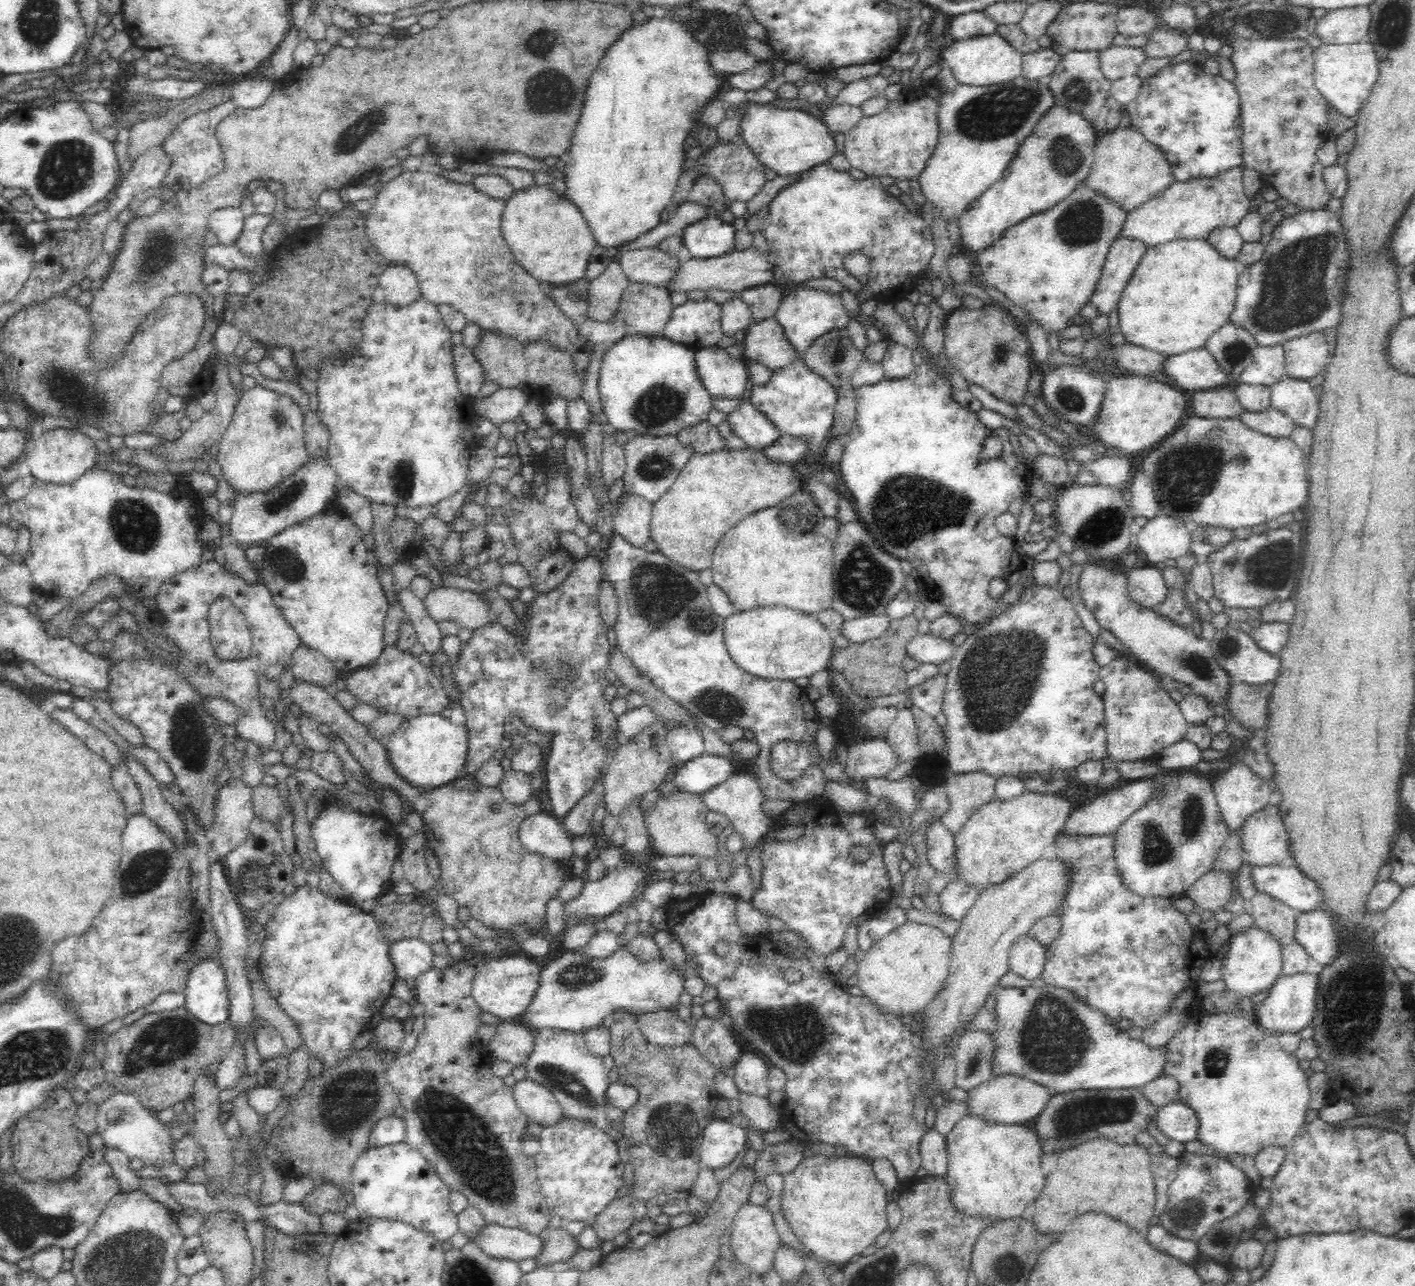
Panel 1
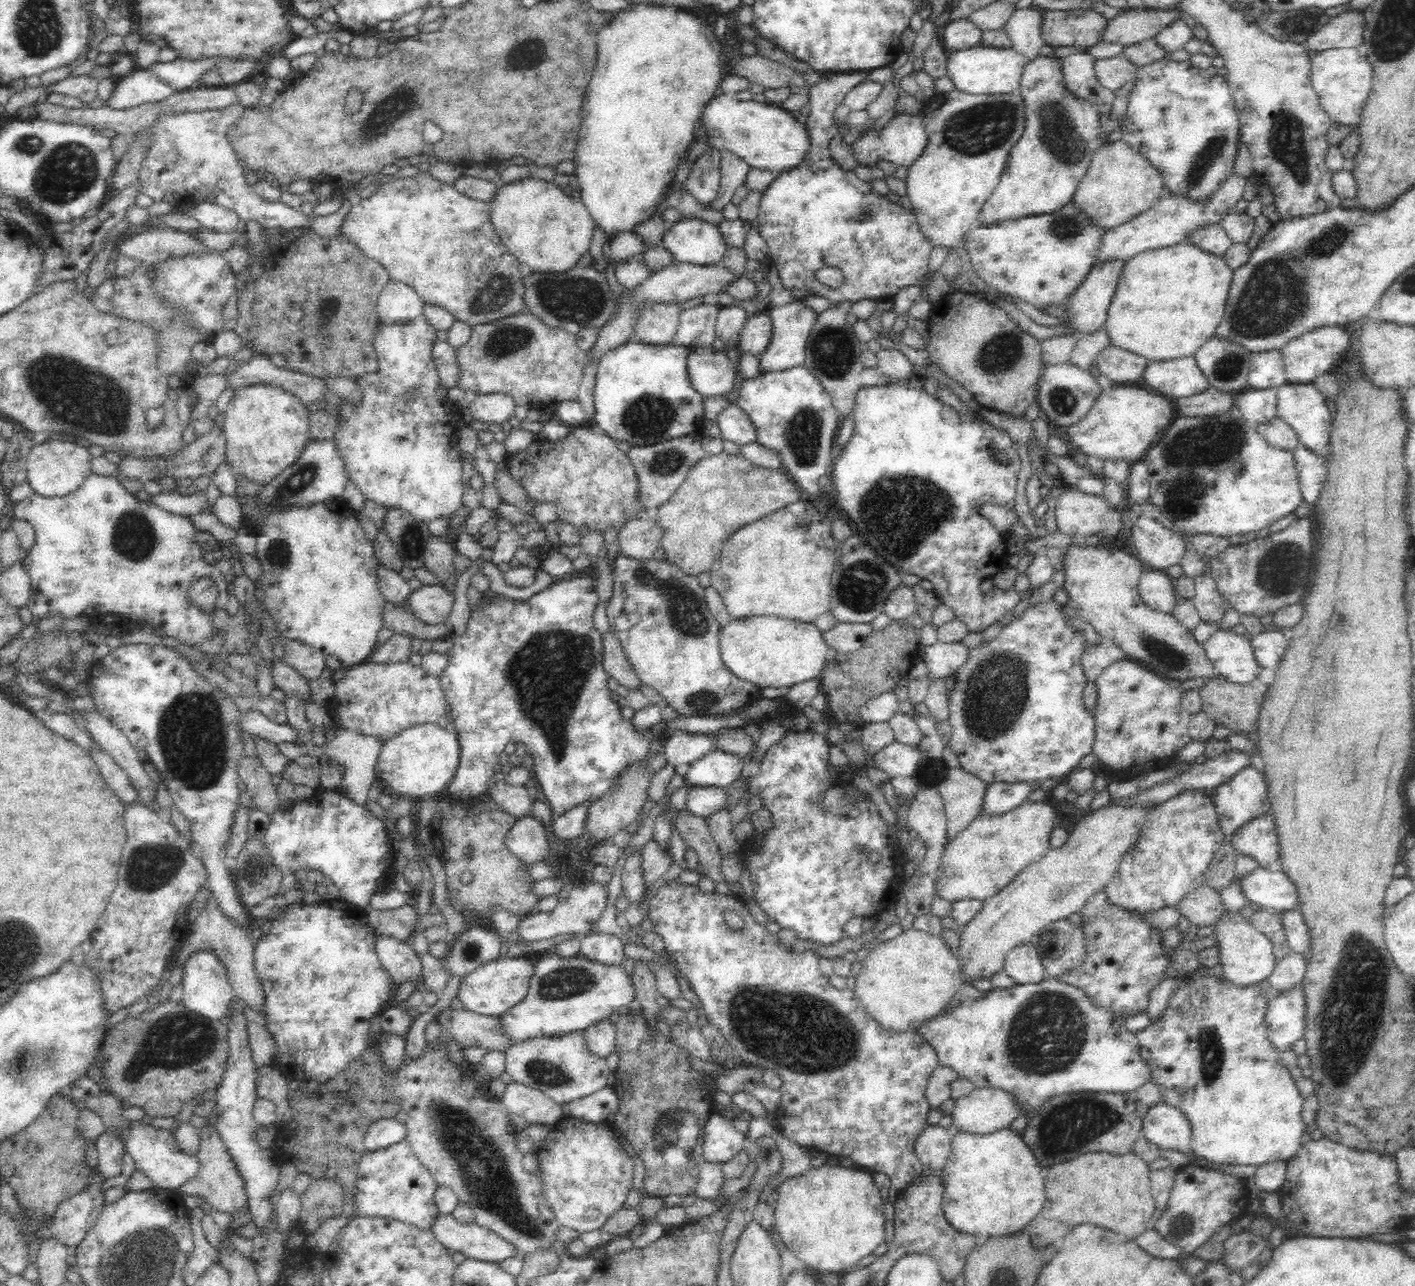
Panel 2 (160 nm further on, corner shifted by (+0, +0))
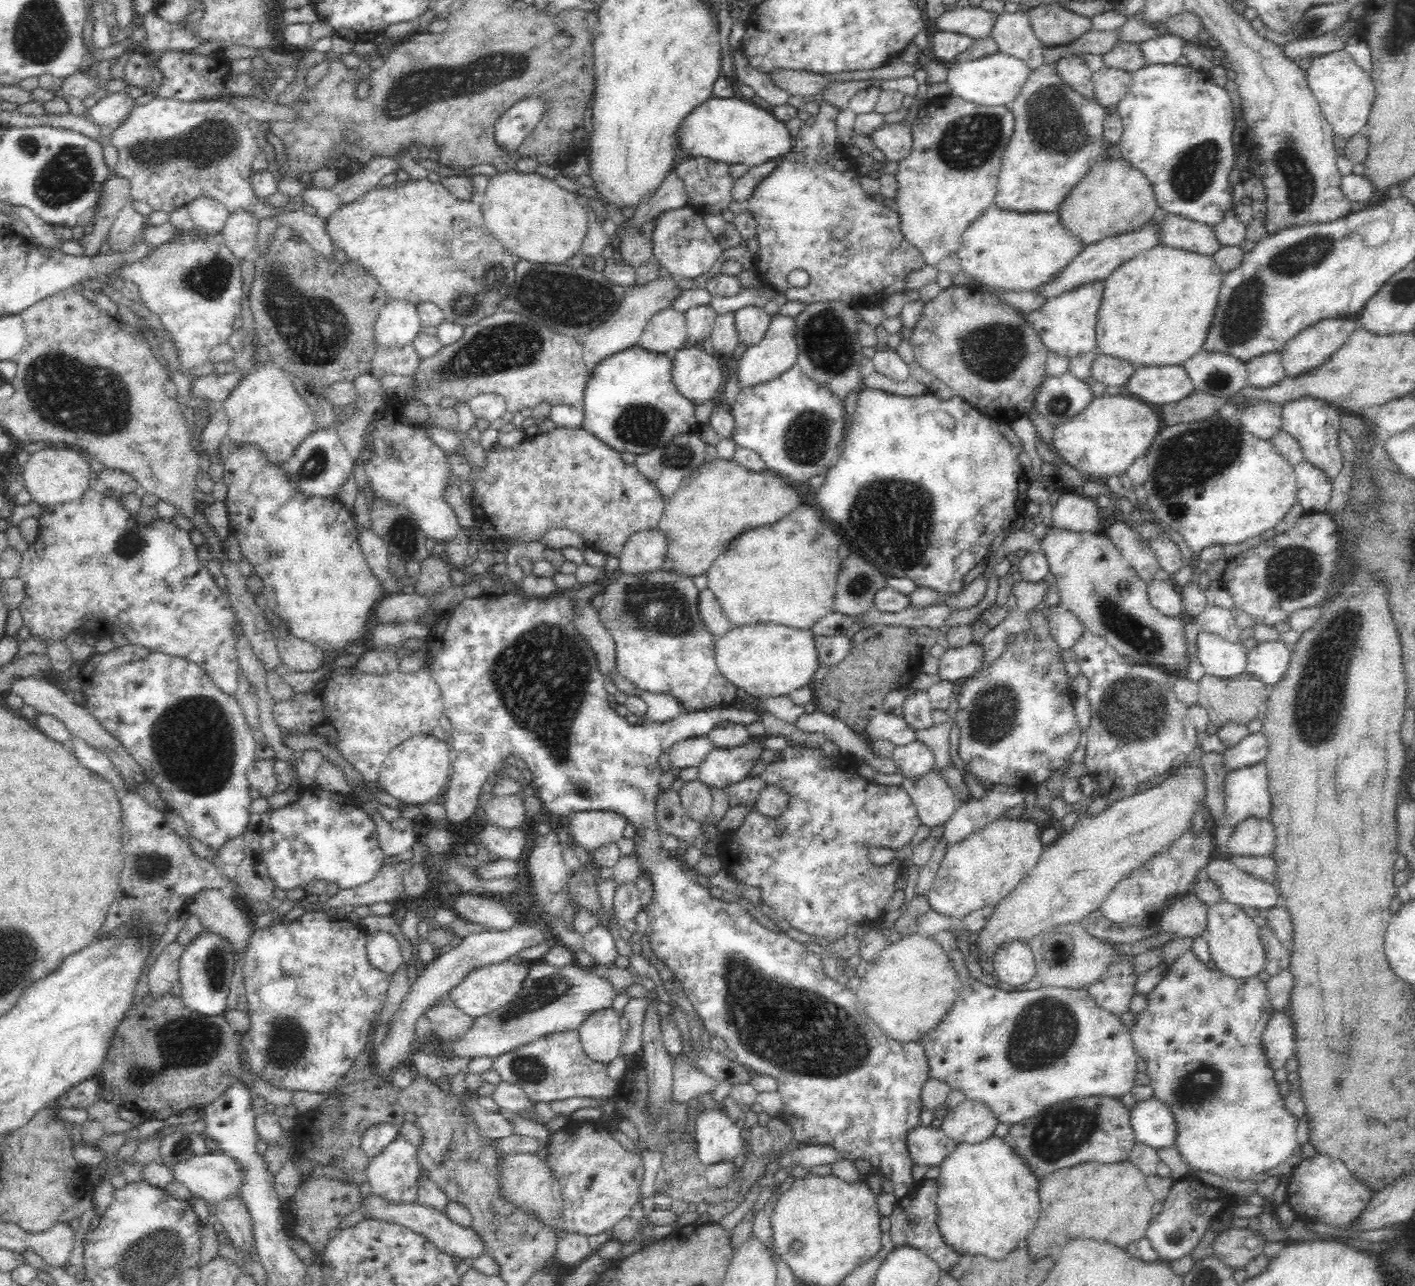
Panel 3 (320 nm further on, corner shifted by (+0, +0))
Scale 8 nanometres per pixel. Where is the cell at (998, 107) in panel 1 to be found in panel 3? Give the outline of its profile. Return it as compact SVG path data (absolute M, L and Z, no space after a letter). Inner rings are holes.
M949 94L931 98L926 106L923 109L920 109L918 114L916 114L916 118L914 118L912 124L914 145L910 156L906 159L899 160L898 162L899 166L896 174L899 187L894 199L896 201L896 208L900 211L900 215L902 215L901 228L904 237L913 246L916 246L916 248L924 253L926 264L935 266L942 258L944 258L944 256L958 250L958 245L961 244L964 232L971 226L974 220L978 220L978 218L986 212L988 207L995 204L994 197L997 191L999 173L1001 170L1000 166L1002 166L1002 156L1004 156L1004 150L1006 150L1006 146L1008 146L1008 143L1010 143L1010 140L1014 135L1015 115L1013 114L1011 105L994 104L994 106L990 106L977 104L976 102L970 102L958 96Z

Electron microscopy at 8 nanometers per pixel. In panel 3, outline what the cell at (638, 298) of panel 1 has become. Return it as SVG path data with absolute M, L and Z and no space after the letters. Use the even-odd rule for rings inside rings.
M672 306L653 314L638 344L650 352L667 354L687 346L684 313Z

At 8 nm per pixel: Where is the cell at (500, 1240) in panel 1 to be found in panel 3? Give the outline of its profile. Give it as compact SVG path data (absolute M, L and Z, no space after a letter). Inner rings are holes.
M369 1195L363 1200L363 1209L369 1212L369 1216L376 1217L376 1219L394 1221L406 1225L408 1228L413 1228L414 1231L422 1234L430 1242L434 1243L438 1250L452 1255L457 1261L480 1258L482 1254L486 1254L486 1241L478 1235L478 1232L474 1231L471 1226L465 1227L461 1224L456 1224L456 1221L450 1219L445 1212L429 1208L419 1203L392 1205L390 1203L384 1203L384 1201L373 1195Z

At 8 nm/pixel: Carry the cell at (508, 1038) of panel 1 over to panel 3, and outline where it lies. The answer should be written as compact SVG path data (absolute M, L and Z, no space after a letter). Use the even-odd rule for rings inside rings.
M451 1001L438 1002L426 1015L434 1022L434 1034L440 1040L462 1040L470 1032L476 1017L467 1015Z

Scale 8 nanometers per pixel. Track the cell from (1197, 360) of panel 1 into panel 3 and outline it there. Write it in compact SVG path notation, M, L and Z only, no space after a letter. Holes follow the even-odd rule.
M1183 364L1139 365L1124 392L1155 406L1178 402L1196 391L1194 381L1187 373Z

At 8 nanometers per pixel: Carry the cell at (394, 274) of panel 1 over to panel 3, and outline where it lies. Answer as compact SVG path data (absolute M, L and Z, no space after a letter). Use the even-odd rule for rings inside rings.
M388 297L375 322L376 346L403 345L414 341L423 328L418 307L409 300Z

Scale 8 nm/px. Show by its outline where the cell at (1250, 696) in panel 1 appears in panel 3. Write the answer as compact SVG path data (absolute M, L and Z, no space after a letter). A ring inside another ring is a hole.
M1205 673L1198 681L1198 704L1209 715L1211 724L1220 728L1226 724L1248 726L1260 715L1261 705L1269 693L1266 683L1256 678L1252 673L1238 674L1236 678L1224 679L1213 674Z

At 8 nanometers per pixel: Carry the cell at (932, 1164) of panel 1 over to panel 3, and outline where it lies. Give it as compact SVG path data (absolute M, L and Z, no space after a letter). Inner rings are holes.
M919 1125L908 1136L910 1155L916 1165L938 1166L956 1145L941 1128Z

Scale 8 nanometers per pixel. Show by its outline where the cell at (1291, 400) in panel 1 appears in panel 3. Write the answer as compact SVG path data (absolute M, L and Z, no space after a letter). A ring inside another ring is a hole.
M1300 395L1282 404L1281 429L1292 435L1302 447L1303 458L1318 465L1334 480L1342 469L1342 455L1338 444L1341 429L1339 409L1326 399Z

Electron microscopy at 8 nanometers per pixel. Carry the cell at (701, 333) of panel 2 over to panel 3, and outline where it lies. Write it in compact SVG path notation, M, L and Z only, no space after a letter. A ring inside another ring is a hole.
M710 305L690 307L685 316L686 338L688 345L701 345L704 340L709 340L714 330L717 317Z

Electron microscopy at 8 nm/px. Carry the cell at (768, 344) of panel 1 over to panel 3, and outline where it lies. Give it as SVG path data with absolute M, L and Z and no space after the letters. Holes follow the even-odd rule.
M745 306L735 311L736 329L738 329L740 343L746 347L758 344L770 326L772 315L763 308Z

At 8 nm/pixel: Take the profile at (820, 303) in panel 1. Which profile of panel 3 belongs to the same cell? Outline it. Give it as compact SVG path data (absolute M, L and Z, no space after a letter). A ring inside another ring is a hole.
M779 313L772 315L764 338L758 344L747 347L746 352L738 359L738 388L774 380L775 377L796 365L798 360L796 335L796 317Z

